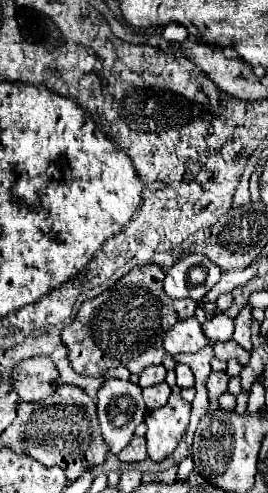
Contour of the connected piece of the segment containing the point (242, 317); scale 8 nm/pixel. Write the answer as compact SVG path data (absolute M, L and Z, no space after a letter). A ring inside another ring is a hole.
M246 304L242 310L240 310L240 314L238 314L238 318L236 318L236 328L234 328L232 338L238 342L246 352L250 352L252 354L252 340L251 340L251 324L252 324L252 315L251 315L250 304Z

